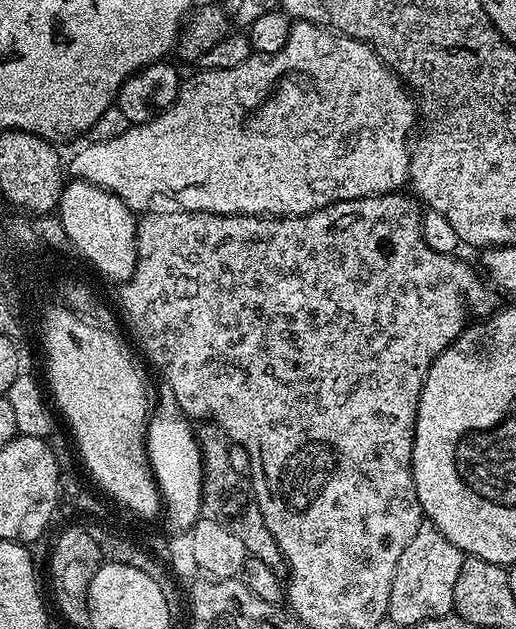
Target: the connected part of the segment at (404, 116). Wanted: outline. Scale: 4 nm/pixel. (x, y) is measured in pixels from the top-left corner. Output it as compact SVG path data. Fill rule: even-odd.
M293 20L290 39L286 39L286 47L282 47L282 51L278 51L269 57L263 55L250 56L246 59L246 63L238 63L238 67L230 67L229 69L200 69L199 71L196 71L196 74L194 74L193 77L185 76L183 80L181 80L180 90L174 99L174 103L165 111L165 113L160 113L153 121L147 121L141 125L129 125L126 132L122 135L118 135L118 139L110 139L109 141L89 140L87 142L88 145L82 146L81 149L73 155L72 162L67 162L66 169L75 180L89 181L92 185L97 185L106 191L110 191L114 195L118 195L118 199L122 199L126 202L128 208L136 215L143 215L145 213L221 213L227 217L234 217L237 215L246 217L305 217L307 213L325 209L326 206L333 205L339 201L353 201L359 197L376 197L379 193L395 193L403 190L405 186L409 184L408 158L410 156L410 138L413 136L417 125L417 98L413 96L408 86L384 64L384 60L378 56L376 50L373 49L371 45L367 45L366 42L359 41L353 37L347 37L345 33L337 33L335 29L330 29L326 25L315 25L309 21Z

